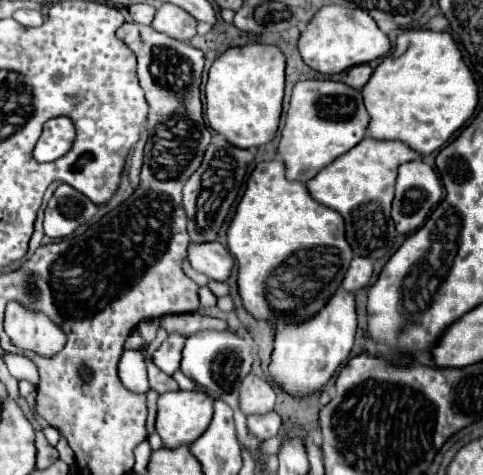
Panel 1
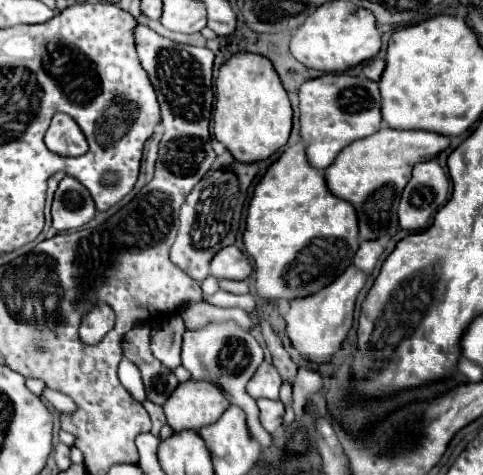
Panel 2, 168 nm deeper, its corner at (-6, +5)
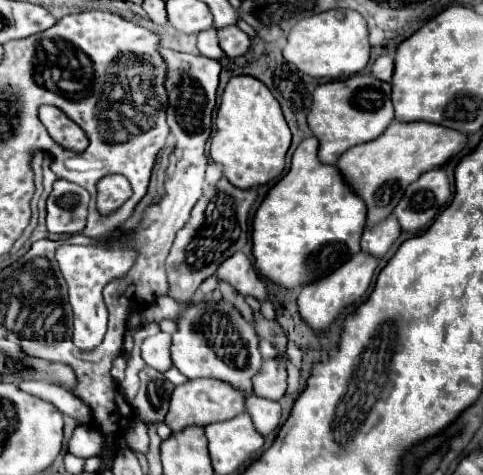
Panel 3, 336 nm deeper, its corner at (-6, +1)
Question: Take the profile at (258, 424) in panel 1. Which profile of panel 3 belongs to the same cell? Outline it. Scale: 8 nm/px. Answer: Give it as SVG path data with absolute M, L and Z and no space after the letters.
M256 395L246 399L246 411L250 413L256 431L260 435L270 435L280 425L280 403L270 399L260 399Z

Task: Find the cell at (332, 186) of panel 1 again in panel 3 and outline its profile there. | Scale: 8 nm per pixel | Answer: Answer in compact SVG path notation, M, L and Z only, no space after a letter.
M392 123L376 141L352 147L346 153L342 153L336 167L342 173L346 185L350 185L350 189L366 203L368 207L366 227L372 227L392 215L394 207L404 195L404 189L412 181L416 181L420 173L434 167L442 167L448 159L458 155L464 145L466 145L464 133L444 129L442 125Z

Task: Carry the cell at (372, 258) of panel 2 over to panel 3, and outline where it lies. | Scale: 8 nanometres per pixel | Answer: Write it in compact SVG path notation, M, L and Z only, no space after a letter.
M388 217L388 221L382 221L372 229L364 229L362 251L374 257L384 257L384 253L390 249L398 235L400 235L398 221L394 217Z

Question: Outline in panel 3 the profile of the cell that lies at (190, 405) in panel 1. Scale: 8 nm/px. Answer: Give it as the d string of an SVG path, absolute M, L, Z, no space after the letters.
M192 379L174 389L174 393L170 397L170 411L164 419L164 423L176 433L190 425L204 427L204 425L210 425L216 421L226 421L226 419L236 417L242 411L244 411L244 397L240 393L236 393L236 389L232 389L230 385L224 385L224 381Z

